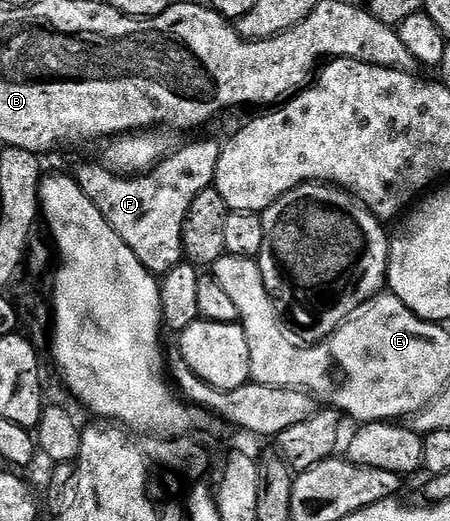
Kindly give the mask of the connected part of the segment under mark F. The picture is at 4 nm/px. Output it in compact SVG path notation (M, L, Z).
M192 141L180 150L169 152L143 175L121 175L111 173L103 164L80 165L74 170L82 191L102 211L106 223L122 235L122 239L138 255L138 259L153 275L169 273L184 257L182 227L190 211L190 203L202 195L202 191L213 188L218 171L218 159L222 145L216 141Z

